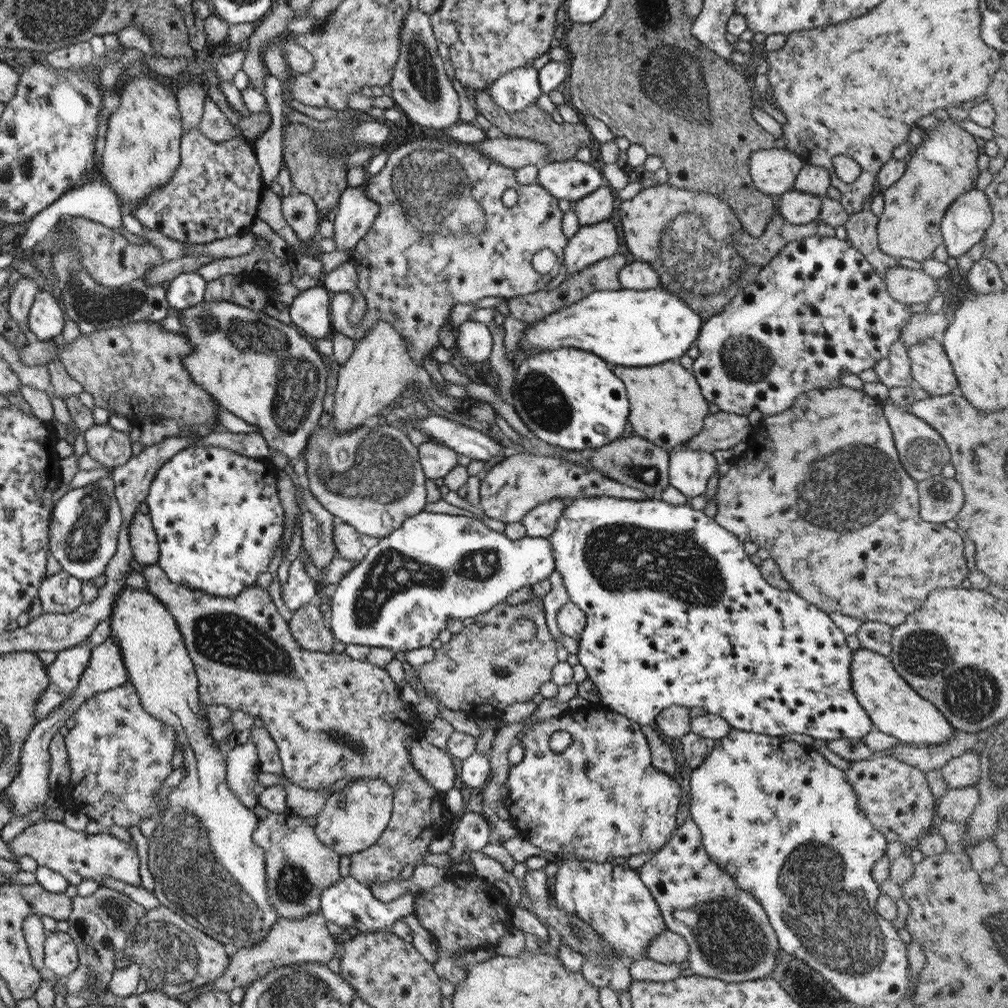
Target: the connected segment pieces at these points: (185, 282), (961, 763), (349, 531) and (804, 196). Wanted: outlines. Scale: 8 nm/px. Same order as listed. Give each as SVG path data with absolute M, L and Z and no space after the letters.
M192 271L176 275L166 285L166 298L173 310L182 310L204 301L207 281Z
M979 749L950 759L941 768L941 773L950 789L975 785L982 774Z
M337 521L333 531L333 543L342 558L360 562L379 540L359 534L352 526Z
M792 188L784 195L777 196L778 212L792 224L805 225L819 218L820 197Z

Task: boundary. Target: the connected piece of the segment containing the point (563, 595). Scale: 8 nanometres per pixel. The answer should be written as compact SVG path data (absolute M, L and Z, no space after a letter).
M555 570L548 578L551 582L550 592L542 598L543 608L545 610L545 618L550 634L555 638L556 642L561 640L563 632L559 629L557 623L558 612L569 601L569 596L565 586L563 585L560 573Z

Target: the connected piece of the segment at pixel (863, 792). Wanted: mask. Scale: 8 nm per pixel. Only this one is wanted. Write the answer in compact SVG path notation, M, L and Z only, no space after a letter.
M877 753L866 760L852 761L845 770L845 777L857 794L858 808L872 826L886 837L888 843L900 842L909 846L920 836L936 828L936 798L925 773L914 765Z

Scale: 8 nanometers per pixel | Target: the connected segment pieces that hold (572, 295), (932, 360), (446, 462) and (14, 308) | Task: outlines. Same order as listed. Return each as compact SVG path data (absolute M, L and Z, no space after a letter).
M616 253L594 265L588 266L586 269L582 269L580 272L573 273L561 282L557 288L552 290L546 290L544 288L539 291L531 292L529 295L512 297L508 300L507 307L513 314L514 318L533 323L534 321L543 319L550 313L556 312L559 308L582 300L582 298L593 292L622 289L623 286L619 281L619 272L620 269L624 268L626 265L626 257L621 253Z
M927 338L908 347L907 353L914 384L932 397L946 396L959 388L953 366L940 340Z
M427 442L418 447L420 465L428 479L439 482L448 472L451 472L458 463L458 454L438 442Z
M22 277L11 288L8 310L11 317L17 322L20 328L30 337L29 312L34 302L36 293L40 290L40 283L29 277Z

